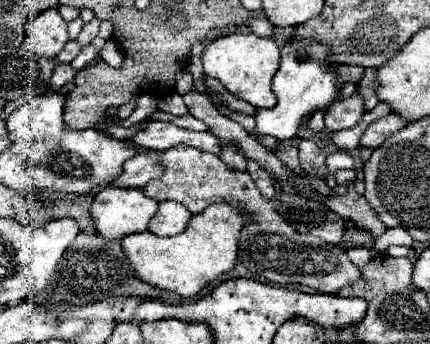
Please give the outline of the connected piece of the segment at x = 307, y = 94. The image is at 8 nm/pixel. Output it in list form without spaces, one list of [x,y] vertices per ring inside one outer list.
[[[286,43],[282,47],[282,61],[280,61],[280,69],[274,75],[274,93],[278,97],[278,103],[272,109],[258,109],[256,113],[256,133],[258,135],[272,135],[276,139],[292,139],[298,133],[298,123],[312,115],[318,109],[328,107],[334,97],[340,93],[340,89],[336,87],[336,75],[332,71],[328,71],[328,67],[332,67],[326,59],[330,55],[330,47],[320,45],[320,43],[312,43],[312,45],[304,45],[302,51],[308,53],[306,61],[298,61],[296,53],[296,45],[298,43]]]

